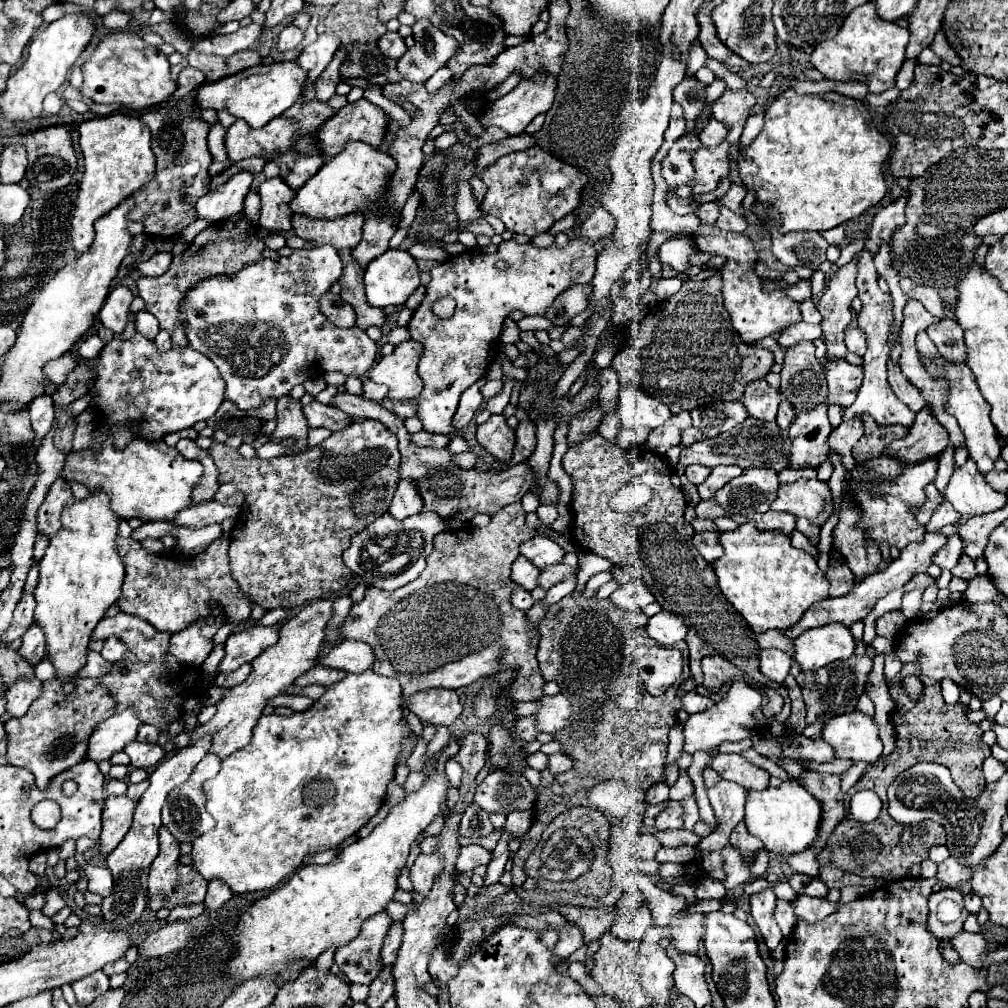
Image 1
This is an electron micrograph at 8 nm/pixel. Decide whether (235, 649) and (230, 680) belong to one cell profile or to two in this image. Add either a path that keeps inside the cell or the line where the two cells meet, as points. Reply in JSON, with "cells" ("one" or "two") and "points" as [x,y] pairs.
{"cells":"two","points":[[217,674],[229,674],[236,671],[237,669],[240,669],[240,667],[242,667],[246,663],[252,663]]}

